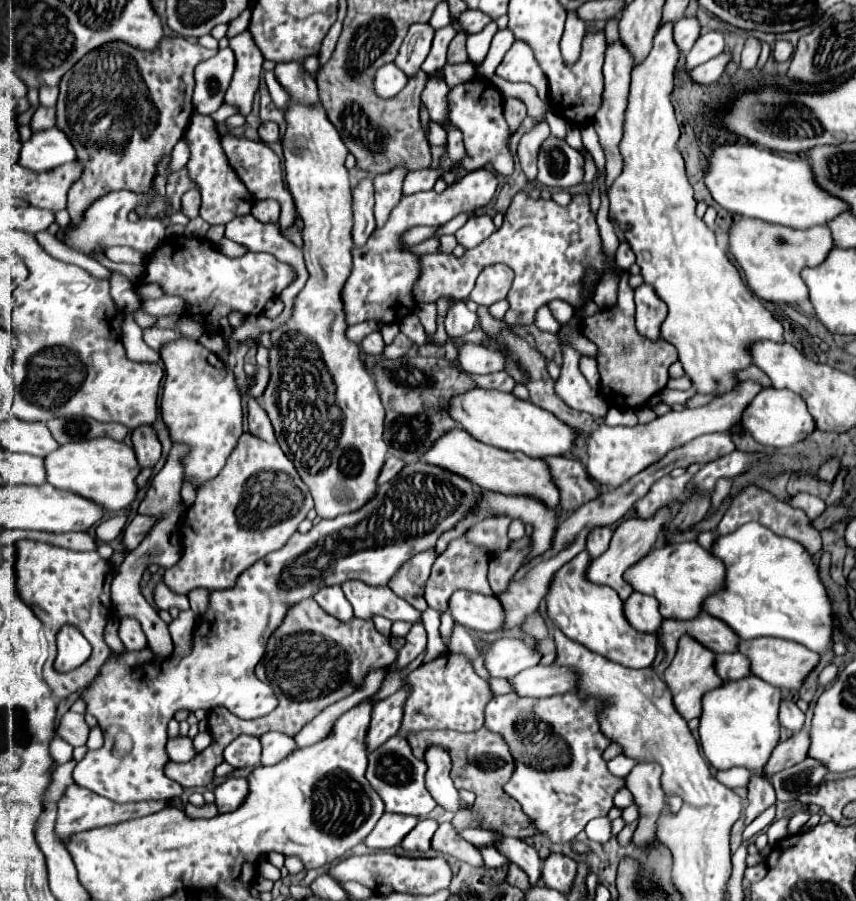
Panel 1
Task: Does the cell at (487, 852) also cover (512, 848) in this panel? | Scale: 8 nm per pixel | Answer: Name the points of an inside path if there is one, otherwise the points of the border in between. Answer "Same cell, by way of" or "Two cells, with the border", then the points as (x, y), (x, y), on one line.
Two cells, with the border (495, 846), (495, 848), (499, 849), (511, 861), (511, 863)

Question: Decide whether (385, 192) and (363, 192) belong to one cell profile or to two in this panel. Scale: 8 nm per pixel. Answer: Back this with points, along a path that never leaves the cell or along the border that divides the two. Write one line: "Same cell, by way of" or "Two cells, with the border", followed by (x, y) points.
Two cells, with the border (372, 177), (373, 186), (375, 189), (376, 204), (374, 207), (374, 215), (376, 217), (377, 228)

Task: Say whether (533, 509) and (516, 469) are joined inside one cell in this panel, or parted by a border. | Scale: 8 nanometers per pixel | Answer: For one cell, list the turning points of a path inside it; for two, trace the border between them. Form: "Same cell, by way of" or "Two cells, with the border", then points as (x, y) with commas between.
Two cells, with the border (480, 491), (488, 490), (504, 495), (535, 497), (548, 507), (560, 509)

